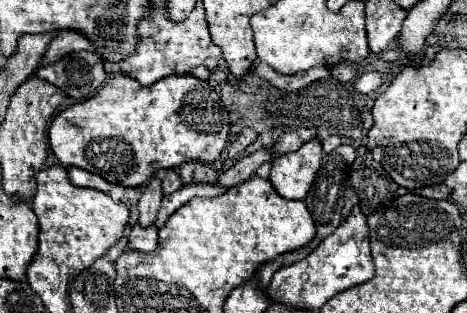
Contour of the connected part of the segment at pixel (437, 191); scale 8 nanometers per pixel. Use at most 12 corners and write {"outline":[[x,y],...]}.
{"outline":[[445,185],[417,189],[415,193],[429,199],[449,199],[451,189]]}

